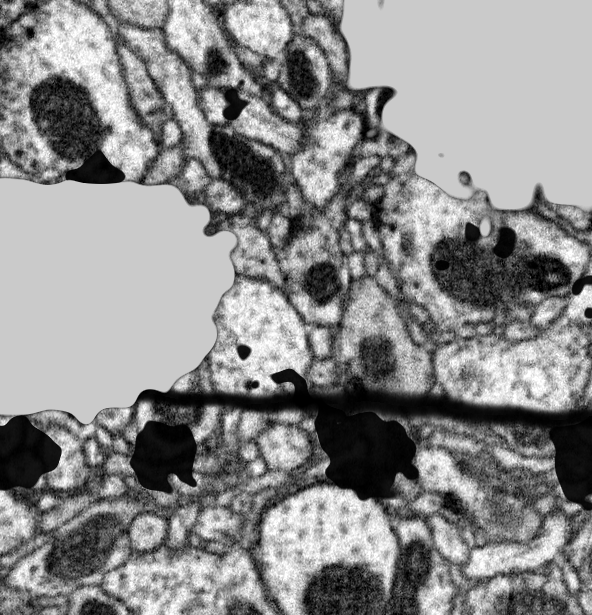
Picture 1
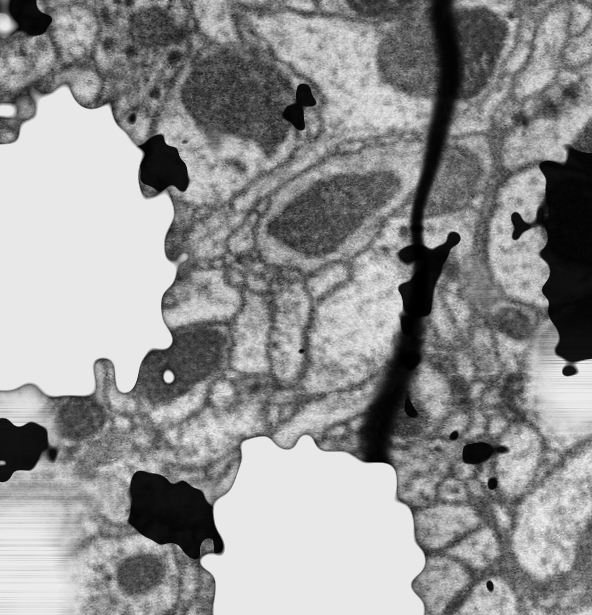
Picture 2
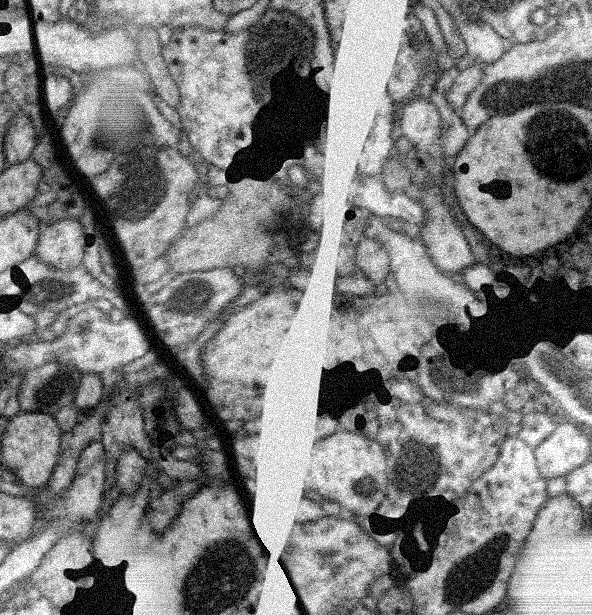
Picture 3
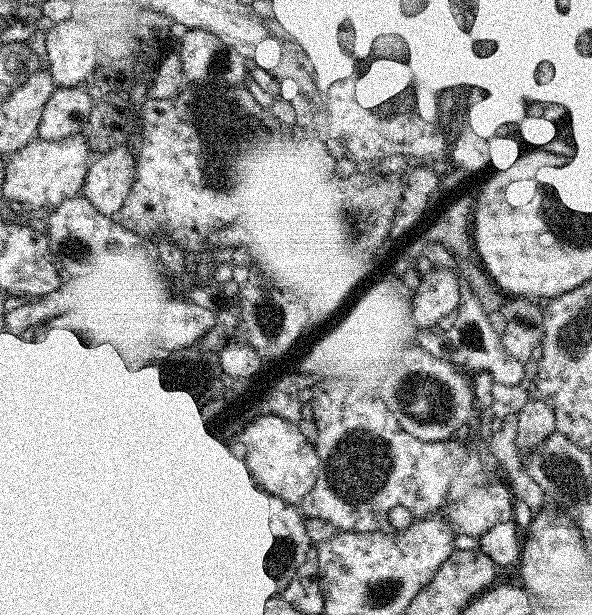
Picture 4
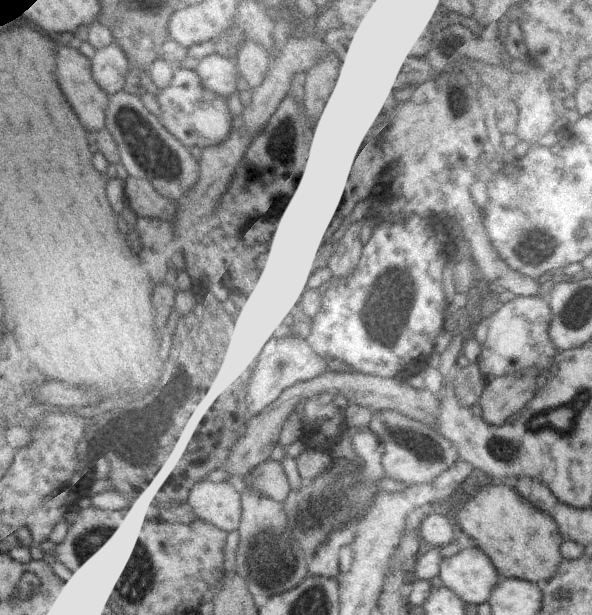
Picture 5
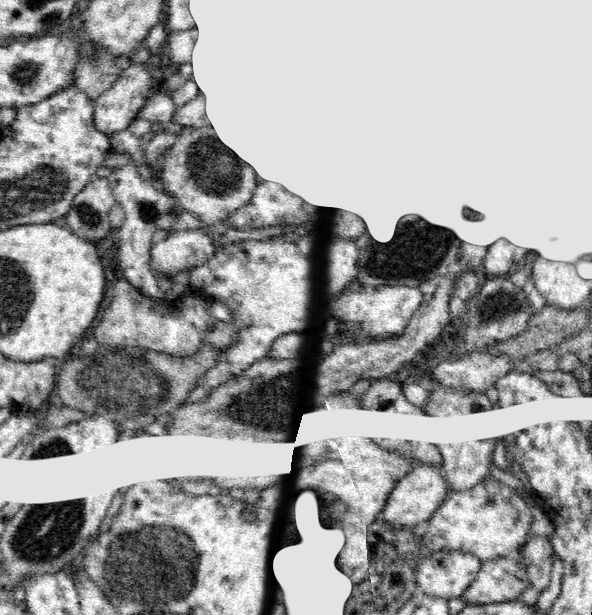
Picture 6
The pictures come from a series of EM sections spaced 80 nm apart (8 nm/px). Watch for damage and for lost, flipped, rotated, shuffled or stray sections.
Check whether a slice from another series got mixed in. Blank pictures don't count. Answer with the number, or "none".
5

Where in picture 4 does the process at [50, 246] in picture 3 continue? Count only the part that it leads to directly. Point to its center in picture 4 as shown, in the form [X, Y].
[114, 171]

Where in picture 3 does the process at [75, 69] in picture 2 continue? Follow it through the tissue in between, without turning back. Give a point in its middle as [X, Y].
[15, 189]

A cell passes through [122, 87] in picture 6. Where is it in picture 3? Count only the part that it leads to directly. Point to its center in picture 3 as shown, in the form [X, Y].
[590, 351]

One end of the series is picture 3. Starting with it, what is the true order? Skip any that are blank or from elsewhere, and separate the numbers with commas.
3, 1, 4, 6, 2

